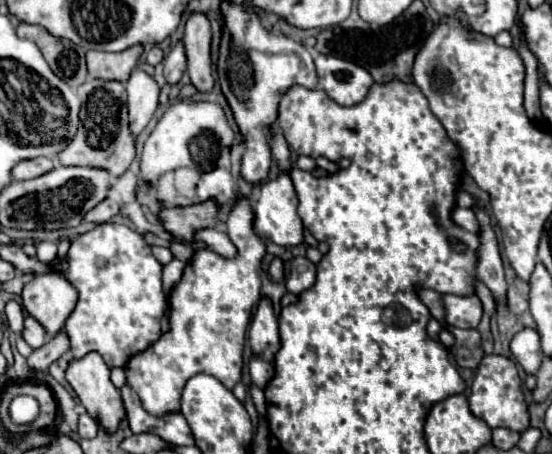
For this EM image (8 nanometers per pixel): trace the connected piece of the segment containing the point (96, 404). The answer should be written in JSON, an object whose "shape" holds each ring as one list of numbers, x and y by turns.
{"shape":[[91,351,81,359,73,359,65,371,65,377,67,377,69,385,73,387,73,391,77,393,77,397,81,399,87,413,107,431,115,431,119,421,125,417,125,407,121,403,119,389,109,379,109,367,105,365,103,357,97,351]]}

